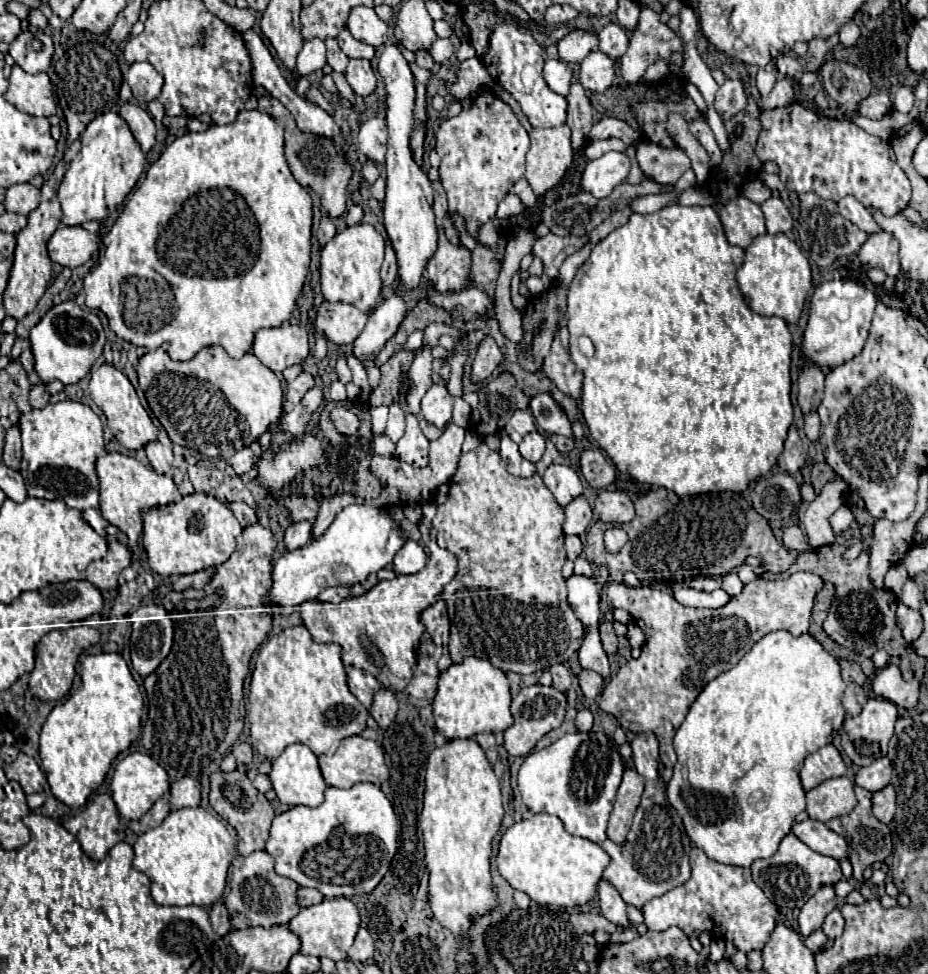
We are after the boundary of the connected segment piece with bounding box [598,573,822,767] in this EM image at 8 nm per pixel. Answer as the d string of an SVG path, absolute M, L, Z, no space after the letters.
M794 573L780 581L758 577L744 585L742 593L720 609L690 609L682 607L672 595L652 589L650 585L628 587L624 583L610 583L606 591L608 603L626 609L644 631L646 641L642 645L642 655L622 665L610 683L606 683L598 701L600 709L614 715L622 729L634 735L654 733L660 743L662 763L674 767L674 733L704 685L732 669L766 633L778 629L790 631L792 635L808 633L814 597L820 589L822 579L814 573Z

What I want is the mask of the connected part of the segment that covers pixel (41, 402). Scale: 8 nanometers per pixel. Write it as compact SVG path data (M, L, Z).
M44 383L34 385L34 387L30 389L30 405L32 405L34 409L40 409L40 407L48 405L48 399L50 399L50 393L48 393L48 389L46 389Z

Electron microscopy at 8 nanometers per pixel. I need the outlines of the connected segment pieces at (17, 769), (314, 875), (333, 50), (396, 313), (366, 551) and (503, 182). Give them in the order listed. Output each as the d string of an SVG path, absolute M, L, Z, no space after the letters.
M20 753L14 763L5 765L4 771L10 781L18 781L20 783L20 787L22 787L22 791L26 795L32 795L32 793L40 793L42 791L44 773L40 771L38 763L32 757Z
M356 783L350 789L328 787L324 803L316 809L298 805L276 815L266 841L266 851L276 861L276 873L296 881L300 887L314 887L326 897L352 897L370 893L382 881L398 847L396 837L398 821L386 795L372 783Z
M328 37L328 39L324 39L324 43L326 43L326 51L328 51L328 53L326 53L328 65L330 65L334 71L344 71L344 69L346 69L346 63L348 63L348 57L340 51L336 39L334 39L334 37Z
M392 291L384 297L384 301L370 313L370 319L362 331L362 335L354 341L354 355L358 359L376 355L390 337L398 331L400 323L408 313L408 303L398 291Z
M358 503L348 505L336 515L322 537L312 539L300 549L286 551L272 563L272 585L264 601L271 606L290 607L316 599L326 587L352 587L354 583L362 583L370 573L390 565L404 543L402 527L390 517L388 509Z
M490 91L474 97L474 107L458 117L446 119L436 133L436 153L442 157L440 177L448 195L450 211L466 217L470 235L496 215L498 203L508 189L524 175L524 163L530 141L526 129L518 123L512 109Z

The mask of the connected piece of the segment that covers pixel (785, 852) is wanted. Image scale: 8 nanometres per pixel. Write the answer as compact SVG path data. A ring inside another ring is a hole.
M788 833L778 851L768 859L758 859L752 863L752 877L758 887L766 893L766 897L780 909L800 909L820 887L836 885L840 881L840 863L832 857L824 857L810 847L806 847L800 839Z

